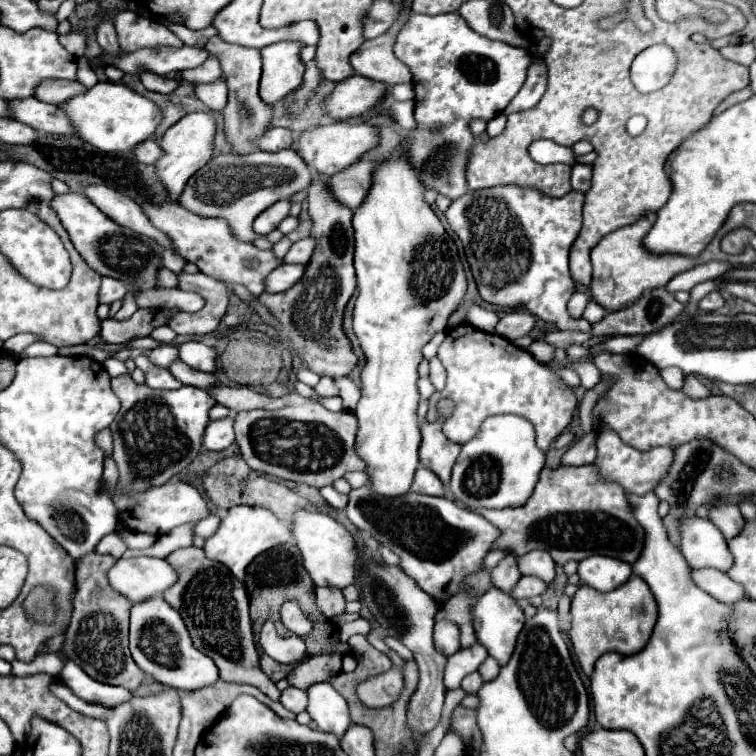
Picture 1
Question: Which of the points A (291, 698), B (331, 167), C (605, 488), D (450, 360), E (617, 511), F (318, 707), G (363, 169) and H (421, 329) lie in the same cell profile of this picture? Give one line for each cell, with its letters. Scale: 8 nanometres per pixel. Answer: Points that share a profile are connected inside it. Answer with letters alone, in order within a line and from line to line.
A
B
C E
D
F
G
H

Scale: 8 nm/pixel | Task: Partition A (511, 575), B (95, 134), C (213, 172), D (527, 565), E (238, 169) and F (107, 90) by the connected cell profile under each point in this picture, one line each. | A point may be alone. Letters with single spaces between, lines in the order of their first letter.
A
B F
C E
D

